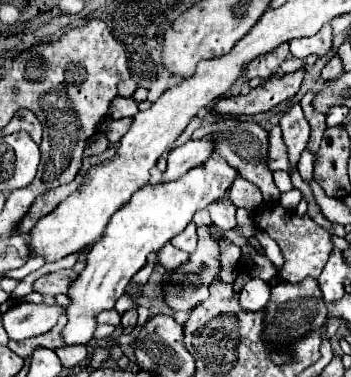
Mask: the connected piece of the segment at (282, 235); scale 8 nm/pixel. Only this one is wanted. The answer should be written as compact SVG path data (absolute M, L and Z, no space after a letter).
M278 201L276 203L266 203L254 211L254 223L258 229L266 231L282 249L282 255L286 259L284 263L284 281L290 283L300 283L304 277L318 277L328 261L328 255L332 253L332 235L320 227L308 213L304 217L296 215L296 211L290 211L282 207Z

